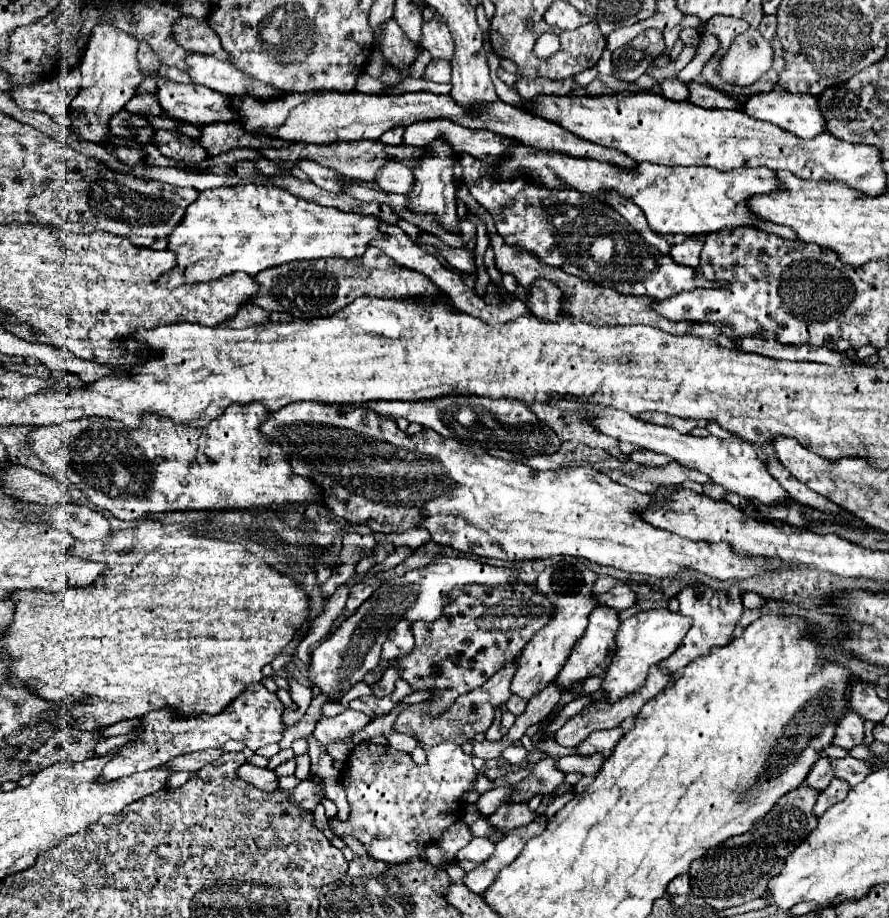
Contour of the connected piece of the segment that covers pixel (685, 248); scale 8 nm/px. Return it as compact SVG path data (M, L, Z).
M686 239L684 243L670 247L670 255L680 265L690 265L692 269L700 269L700 251L702 251L702 245L704 243L700 239Z

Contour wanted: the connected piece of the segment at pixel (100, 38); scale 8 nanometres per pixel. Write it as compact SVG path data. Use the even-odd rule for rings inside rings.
M98 25L98 29L94 29L94 37L88 41L80 65L82 89L68 111L76 137L98 145L108 143L110 117L124 109L124 105L136 95L136 89L144 81L144 75L140 73L140 65L136 59L136 51L138 41L134 41L134 37L128 37L128 33L110 29L110 25Z

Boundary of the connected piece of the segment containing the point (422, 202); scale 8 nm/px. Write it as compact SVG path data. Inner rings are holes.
M436 139L426 151L420 155L418 165L412 169L414 173L414 185L412 193L408 195L408 207L416 213L430 213L438 219L440 227L448 233L458 233L458 217L456 217L456 187L454 187L454 151L452 147L442 139Z

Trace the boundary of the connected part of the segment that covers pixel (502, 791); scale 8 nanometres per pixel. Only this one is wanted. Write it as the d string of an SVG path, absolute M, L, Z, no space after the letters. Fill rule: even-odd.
M500 787L500 789L490 789L486 793L480 795L480 799L476 801L476 809L480 815L488 817L490 813L494 813L494 809L498 809L498 805L506 803L506 797L510 795L510 787Z

